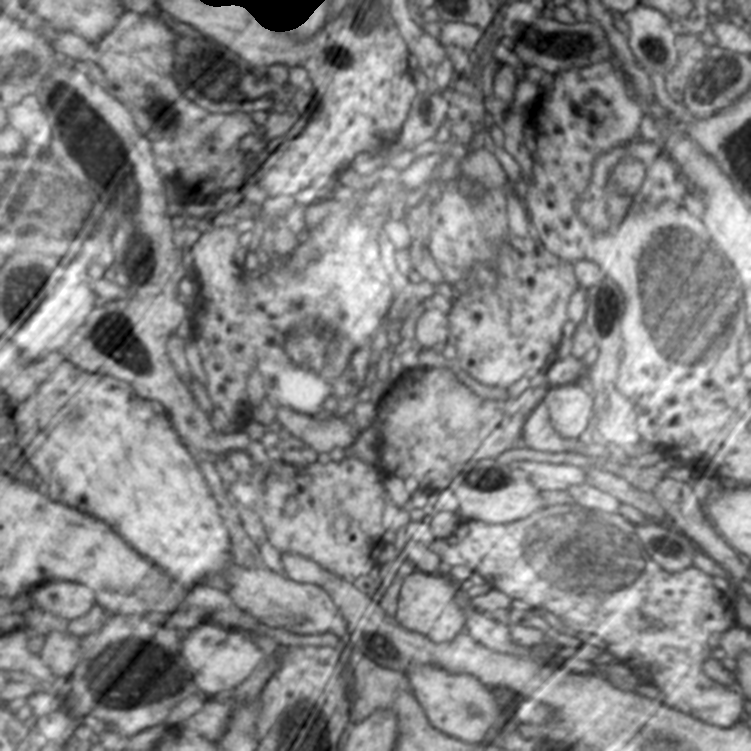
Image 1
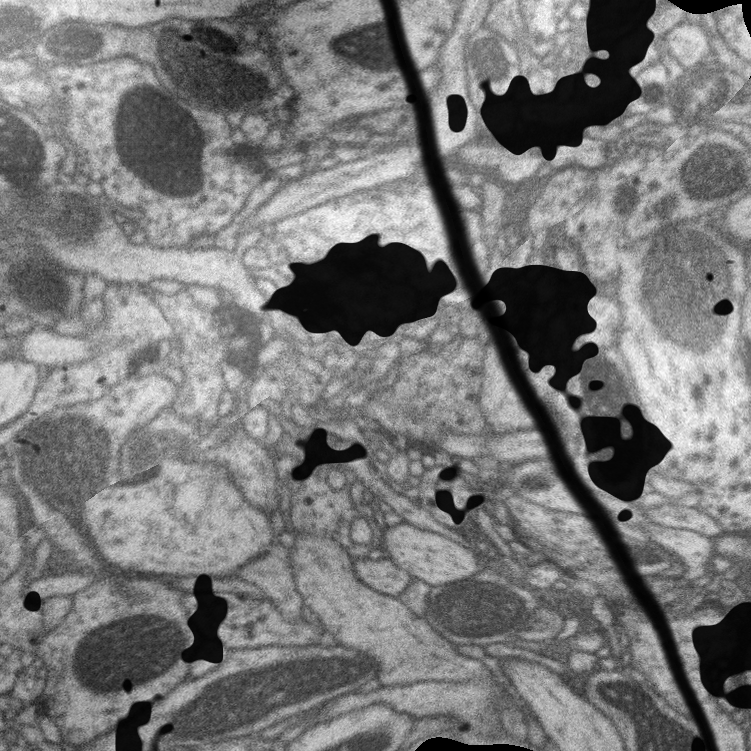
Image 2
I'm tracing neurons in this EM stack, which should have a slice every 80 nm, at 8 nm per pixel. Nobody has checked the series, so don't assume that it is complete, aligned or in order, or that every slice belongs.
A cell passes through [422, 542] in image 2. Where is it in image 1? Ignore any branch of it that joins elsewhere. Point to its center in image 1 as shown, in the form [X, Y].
[424, 602]

